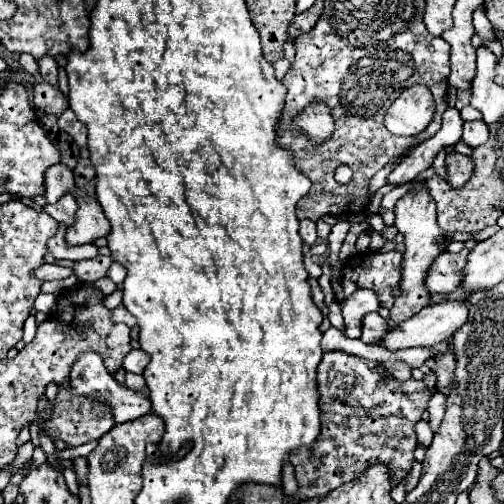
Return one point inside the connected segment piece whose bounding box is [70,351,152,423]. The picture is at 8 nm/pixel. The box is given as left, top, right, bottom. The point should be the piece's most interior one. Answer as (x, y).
(88, 376)

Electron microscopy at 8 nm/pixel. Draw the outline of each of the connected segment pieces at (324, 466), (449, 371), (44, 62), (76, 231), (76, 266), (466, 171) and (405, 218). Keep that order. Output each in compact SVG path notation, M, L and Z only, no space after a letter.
M330 351L324 353L318 365L318 393L320 393L320 437L308 447L292 453L290 463L296 471L298 493L290 497L292 503L300 503L312 497L324 497L334 491L338 485L354 481L374 463L382 463L390 471L392 487L398 485L410 471L414 463L416 451L416 433L414 425L420 421L422 413L428 407L432 391L424 385L424 381L408 379L408 381L394 381L392 377L384 375L382 367L370 367L368 359L348 355L344 351Z
M450 349L446 355L440 355L434 361L436 361L436 377L438 377L436 389L442 391L442 393L448 393L448 389L452 385L452 379L454 379L454 367L456 367L454 351Z
M52 55L42 57L42 59L38 61L38 69L40 69L40 75L42 75L48 83L52 83L52 85L58 83L58 65L56 65L56 61L54 61Z
M76 197L78 209L74 225L66 229L66 243L68 245L86 245L94 243L98 237L106 237L110 233L110 223L100 209L94 197Z
M96 255L94 259L86 259L86 261L58 261L58 265L72 267L74 275L82 283L94 283L100 277L104 277L108 267L110 267L110 263L112 263L112 259L104 257L104 255Z
M456 153L456 155L446 157L446 167L448 167L448 175L450 175L450 185L458 189L470 179L474 163L470 157Z
M418 181L416 185L412 185L412 189L404 197L398 199L398 203L394 207L394 215L396 215L394 225L404 235L406 253L404 253L404 263L402 263L402 295L396 297L392 309L390 309L390 319L394 323L402 323L408 317L416 315L422 307L428 305L430 297L424 287L424 277L426 277L426 271L432 265L432 261L440 253L446 251L446 237L436 223L436 203L432 201L432 197L426 189L426 181Z

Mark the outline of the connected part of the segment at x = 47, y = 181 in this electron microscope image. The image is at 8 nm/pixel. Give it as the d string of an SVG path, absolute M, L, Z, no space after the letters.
M56 163L44 175L44 187L46 187L44 199L48 203L56 203L62 195L66 195L74 189L74 175L64 163Z

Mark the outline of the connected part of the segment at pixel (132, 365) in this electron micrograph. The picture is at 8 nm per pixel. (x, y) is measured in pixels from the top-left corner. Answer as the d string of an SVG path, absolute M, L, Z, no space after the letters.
M132 349L124 359L124 369L132 373L144 373L148 363L150 363L150 357L142 349Z

